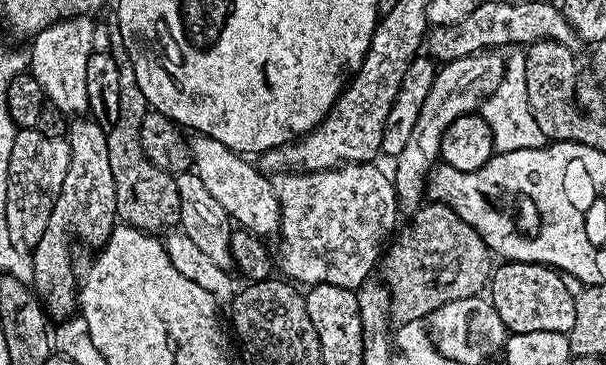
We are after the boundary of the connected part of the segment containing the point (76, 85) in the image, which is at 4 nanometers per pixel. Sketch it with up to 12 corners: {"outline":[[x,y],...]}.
{"outline":[[72,16],[32,37],[28,71],[61,112],[88,109],[95,21]]}

